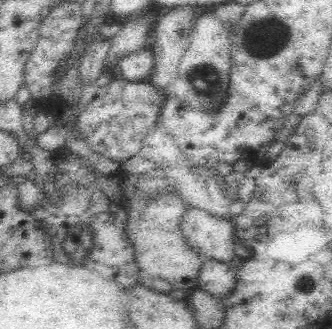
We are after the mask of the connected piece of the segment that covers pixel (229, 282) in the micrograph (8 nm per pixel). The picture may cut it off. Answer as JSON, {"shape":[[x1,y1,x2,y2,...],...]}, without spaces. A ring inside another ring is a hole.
{"shape":[[203,258,198,283,204,291,220,299,226,297,236,285,236,273,233,264]]}

